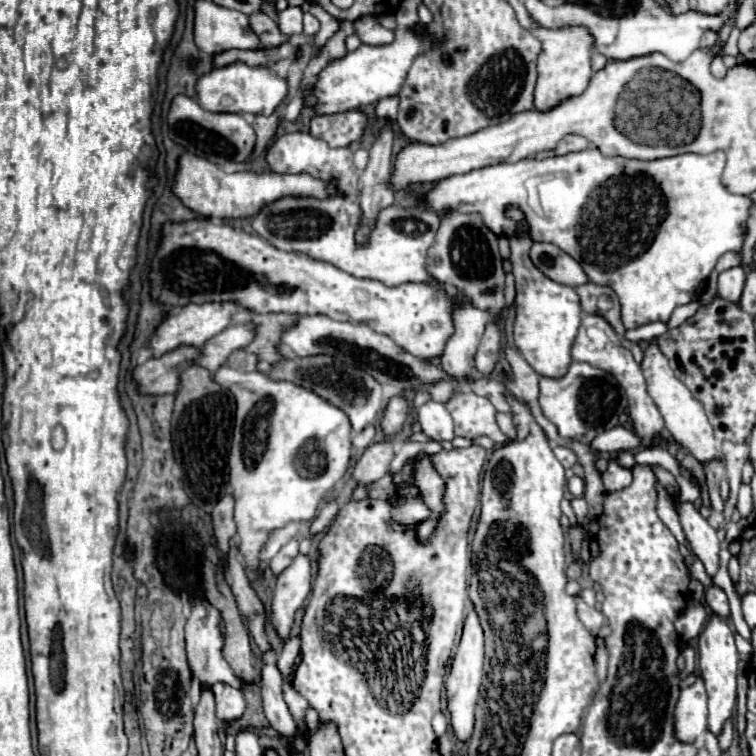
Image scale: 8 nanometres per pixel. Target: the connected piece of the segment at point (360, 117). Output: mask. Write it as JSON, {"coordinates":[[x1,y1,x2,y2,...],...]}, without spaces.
{"coordinates":[[360,109,338,115,316,115,310,121,310,135,324,139,330,147,348,147,370,127,368,115]]}

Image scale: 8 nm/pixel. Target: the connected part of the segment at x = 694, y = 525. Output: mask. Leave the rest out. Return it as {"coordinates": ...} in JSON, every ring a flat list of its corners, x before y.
{"coordinates":[[680,493,672,495,672,503,674,503,674,509,678,513,684,535,690,543,690,549,704,563,706,573,716,575,716,571,718,571,718,551,720,551,716,531,708,525,708,521,700,515,700,511,696,509,696,505,692,501,680,499]]}

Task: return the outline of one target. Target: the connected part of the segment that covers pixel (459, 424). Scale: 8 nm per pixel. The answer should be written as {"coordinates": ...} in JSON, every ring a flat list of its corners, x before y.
{"coordinates":[[464,391,454,395,446,403,446,409,452,413,456,435,468,439,474,439,478,435,488,435,495,443,503,444,509,441,508,437,500,431,496,423,498,411,488,399,478,397,472,391]]}

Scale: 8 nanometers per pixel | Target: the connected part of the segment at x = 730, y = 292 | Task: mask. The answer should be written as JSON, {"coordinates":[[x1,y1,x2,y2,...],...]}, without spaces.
{"coordinates":[[742,267,722,271,718,277,718,295,728,301,738,301,744,289,744,279,746,279,746,271]]}

